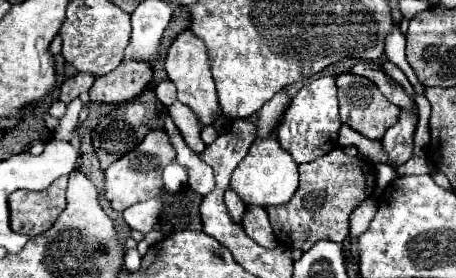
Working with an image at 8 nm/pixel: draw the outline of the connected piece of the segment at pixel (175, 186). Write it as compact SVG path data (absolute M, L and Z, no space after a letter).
M177 160L175 162L171 162L171 164L167 164L165 166L165 170L163 170L163 190L167 190L167 192L179 192L179 188L181 186L185 186L187 184L187 168L185 166L181 166Z

